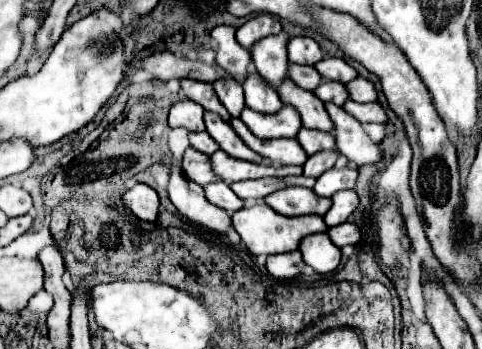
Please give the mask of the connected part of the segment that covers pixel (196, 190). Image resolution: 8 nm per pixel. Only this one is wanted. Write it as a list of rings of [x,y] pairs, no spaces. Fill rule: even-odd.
[[[177,165],[171,167],[167,193],[169,193],[171,203],[177,207],[177,211],[181,215],[185,215],[189,221],[199,223],[201,227],[207,227],[217,233],[227,233],[227,229],[231,225],[229,215],[223,209],[211,205],[205,199],[203,189],[197,183],[189,181],[183,175],[181,167],[177,167]]]

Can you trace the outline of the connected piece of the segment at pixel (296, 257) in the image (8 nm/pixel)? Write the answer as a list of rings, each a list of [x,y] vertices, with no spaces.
[[[291,251],[291,253],[283,253],[283,255],[281,253],[269,255],[265,267],[275,279],[291,279],[301,273],[305,263],[303,263],[299,251]]]

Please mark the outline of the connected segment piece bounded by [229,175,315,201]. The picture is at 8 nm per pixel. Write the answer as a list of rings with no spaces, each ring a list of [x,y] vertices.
[[[301,175],[301,177],[275,177],[275,179],[267,177],[267,179],[253,179],[253,181],[239,181],[239,183],[231,183],[229,187],[243,201],[259,201],[277,189],[291,187],[291,185],[313,187],[313,183],[315,179]]]

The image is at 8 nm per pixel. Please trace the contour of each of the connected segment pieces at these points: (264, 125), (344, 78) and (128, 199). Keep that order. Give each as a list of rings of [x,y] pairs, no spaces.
[[[285,105],[275,115],[263,115],[245,107],[241,111],[241,121],[251,129],[251,133],[255,133],[255,137],[263,137],[263,139],[295,137],[301,127],[301,119],[297,111],[291,109],[289,105]]]
[[[335,57],[323,59],[323,61],[315,63],[313,67],[315,67],[315,69],[319,71],[319,75],[321,75],[323,79],[327,79],[327,81],[347,83],[347,81],[351,81],[351,79],[357,77],[357,71],[355,71],[351,65],[347,65],[343,59],[335,59]]]
[[[137,183],[133,189],[129,189],[125,195],[123,195],[123,201],[125,201],[125,207],[129,207],[133,211],[135,217],[143,219],[143,221],[149,221],[149,223],[155,223],[157,217],[159,217],[159,195],[155,189],[151,189],[149,185],[143,185],[143,183]]]

